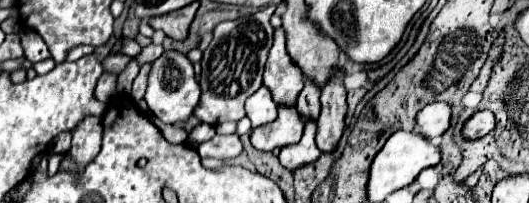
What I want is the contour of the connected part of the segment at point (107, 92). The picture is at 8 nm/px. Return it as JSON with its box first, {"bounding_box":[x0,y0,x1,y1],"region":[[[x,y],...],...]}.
{"bounding_box":[94,73,116,101],"region":[[[102,73],[102,77],[98,79],[98,85],[94,89],[94,97],[98,101],[112,101],[116,97],[116,73]]]}

